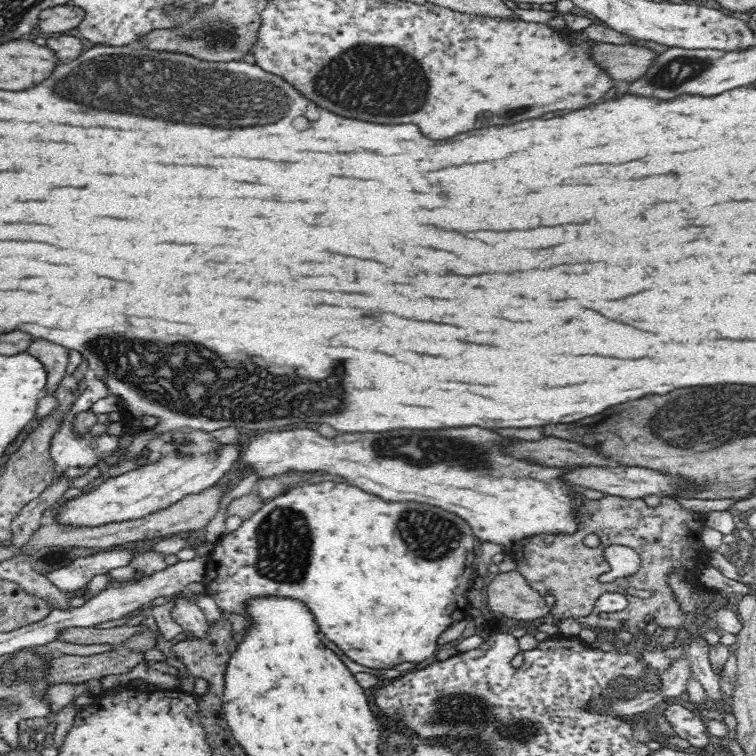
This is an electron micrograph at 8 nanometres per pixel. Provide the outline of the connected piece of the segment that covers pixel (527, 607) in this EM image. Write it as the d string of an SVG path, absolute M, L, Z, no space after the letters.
M517 571L498 573L484 588L484 605L494 612L504 614L506 618L519 624L535 621L536 618L545 616L549 610L544 597L528 586L524 577Z

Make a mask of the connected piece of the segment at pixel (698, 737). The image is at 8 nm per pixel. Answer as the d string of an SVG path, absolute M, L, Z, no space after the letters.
M665 703L662 712L677 736L688 740L692 747L704 746L708 742L706 723L696 712L680 703Z

